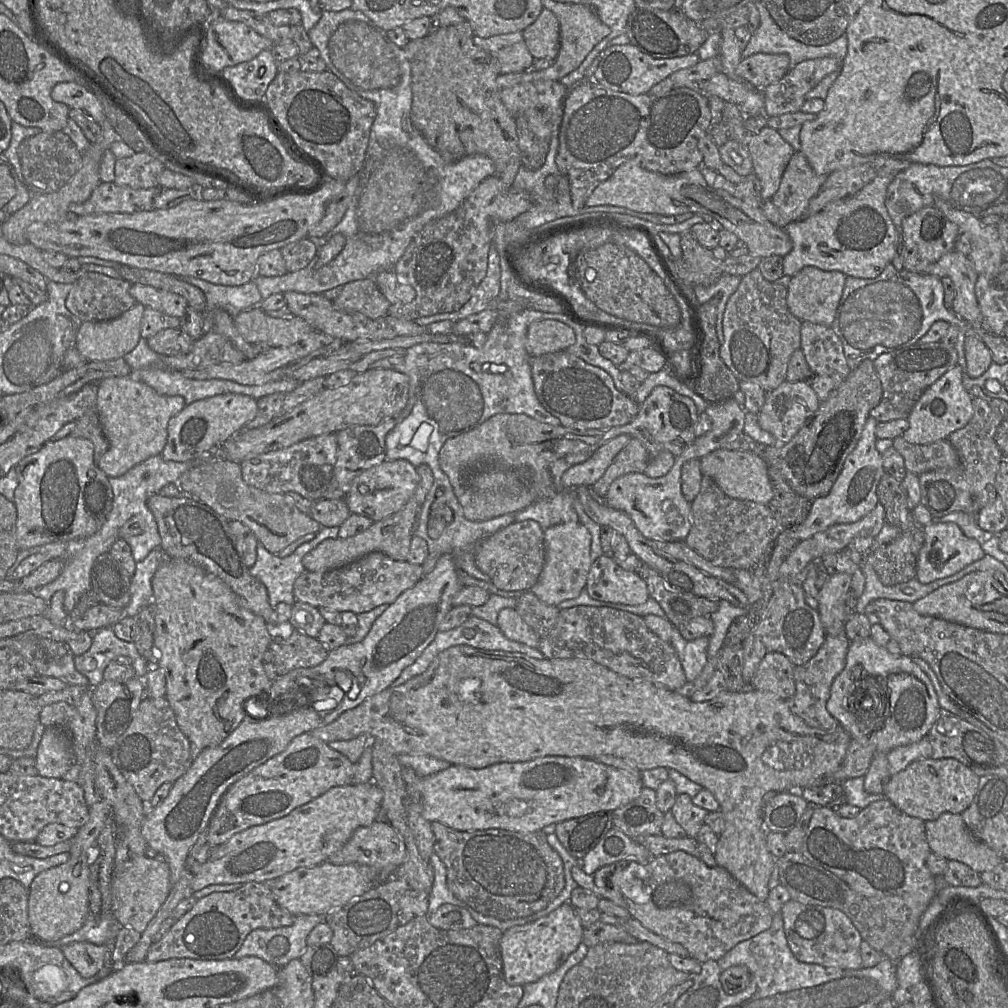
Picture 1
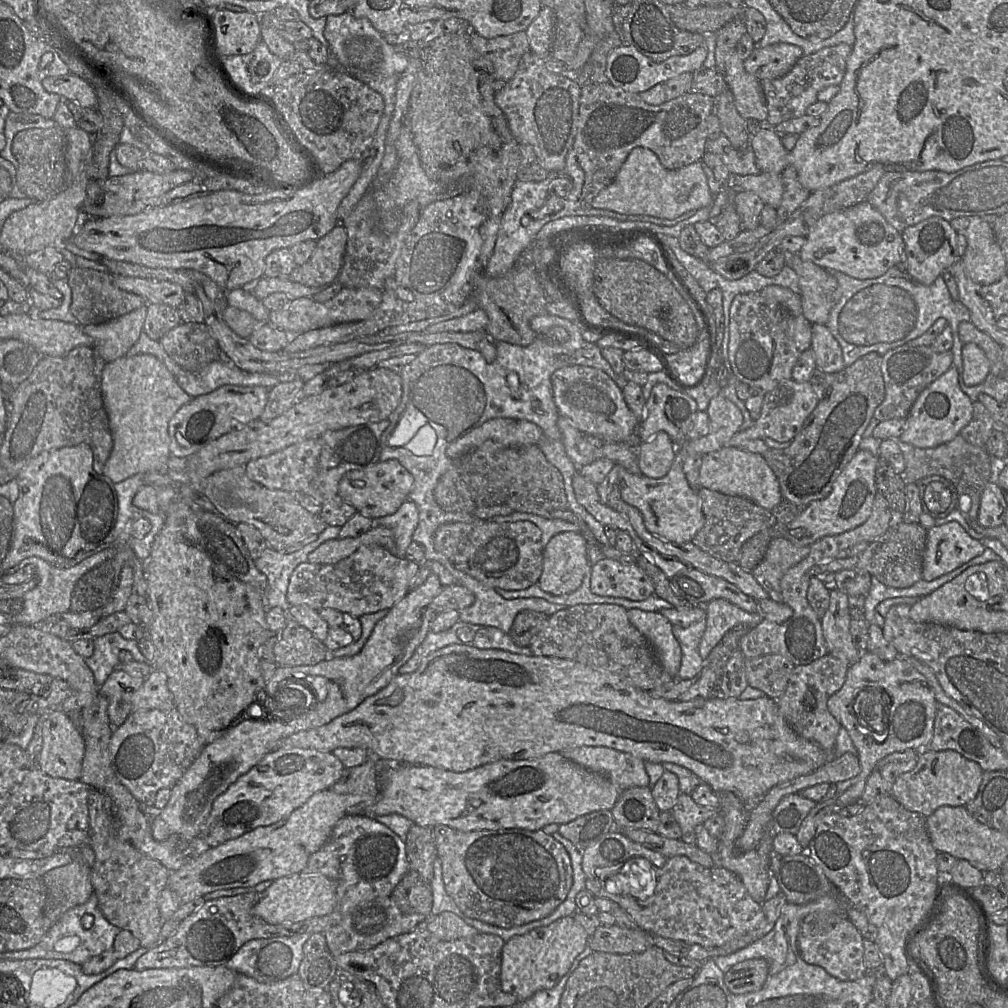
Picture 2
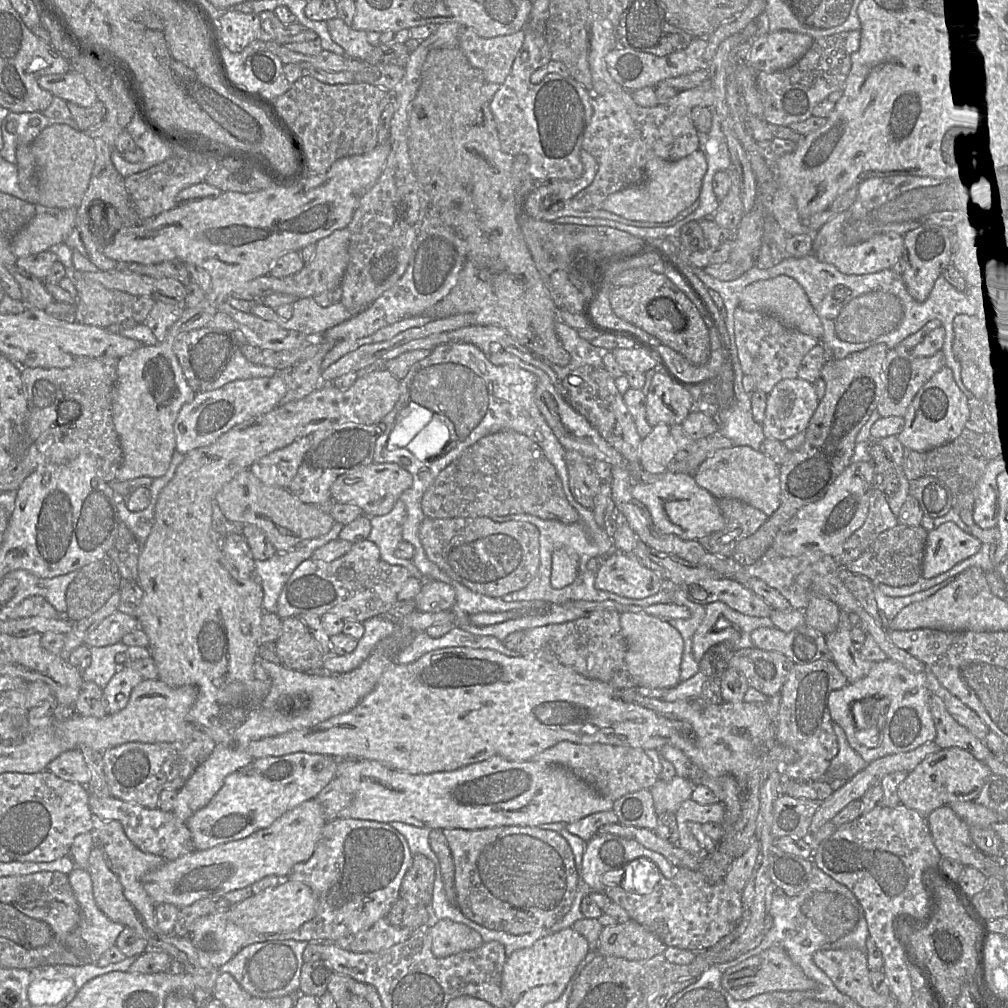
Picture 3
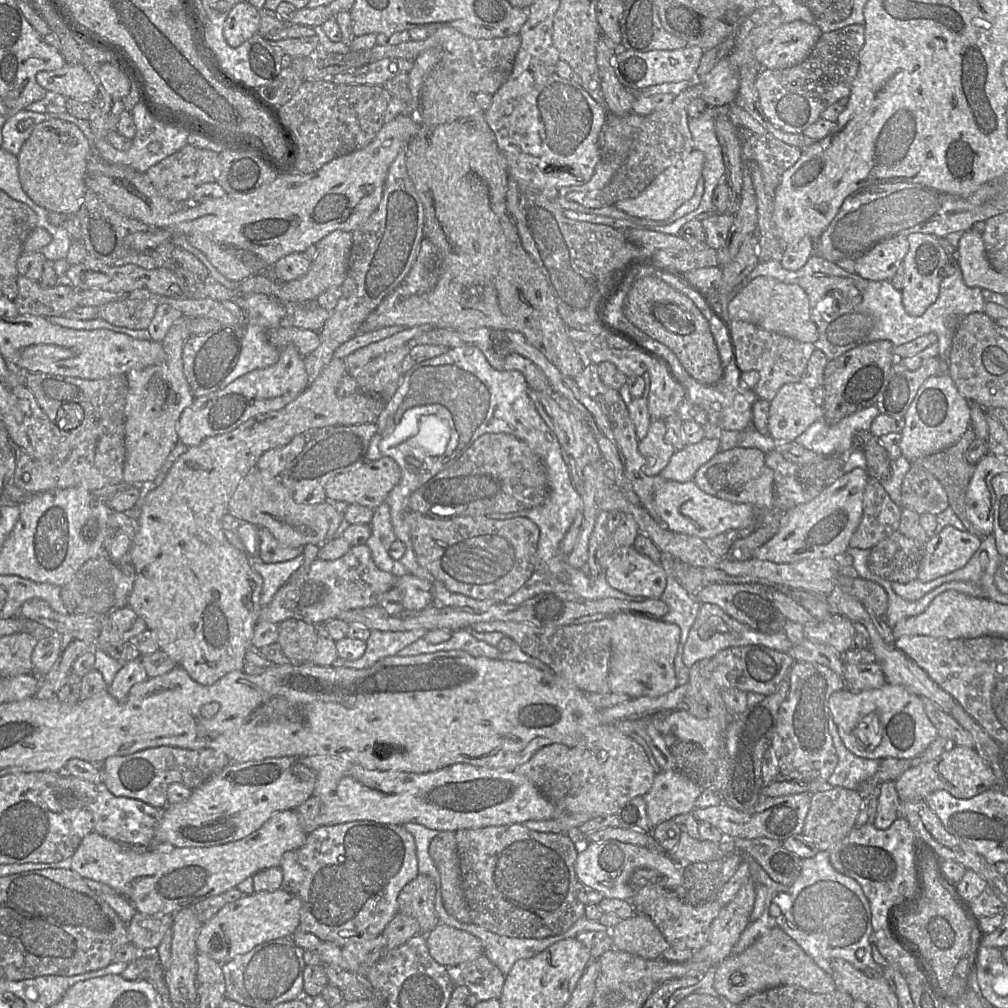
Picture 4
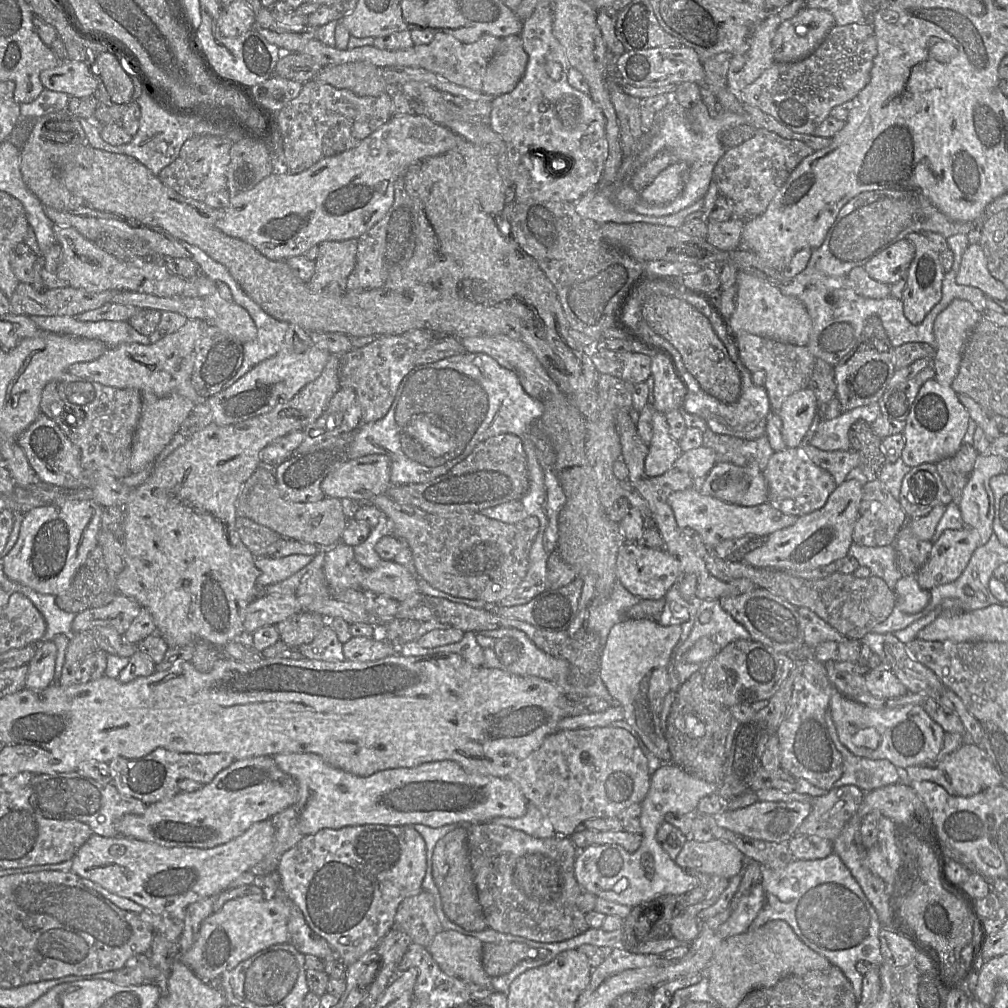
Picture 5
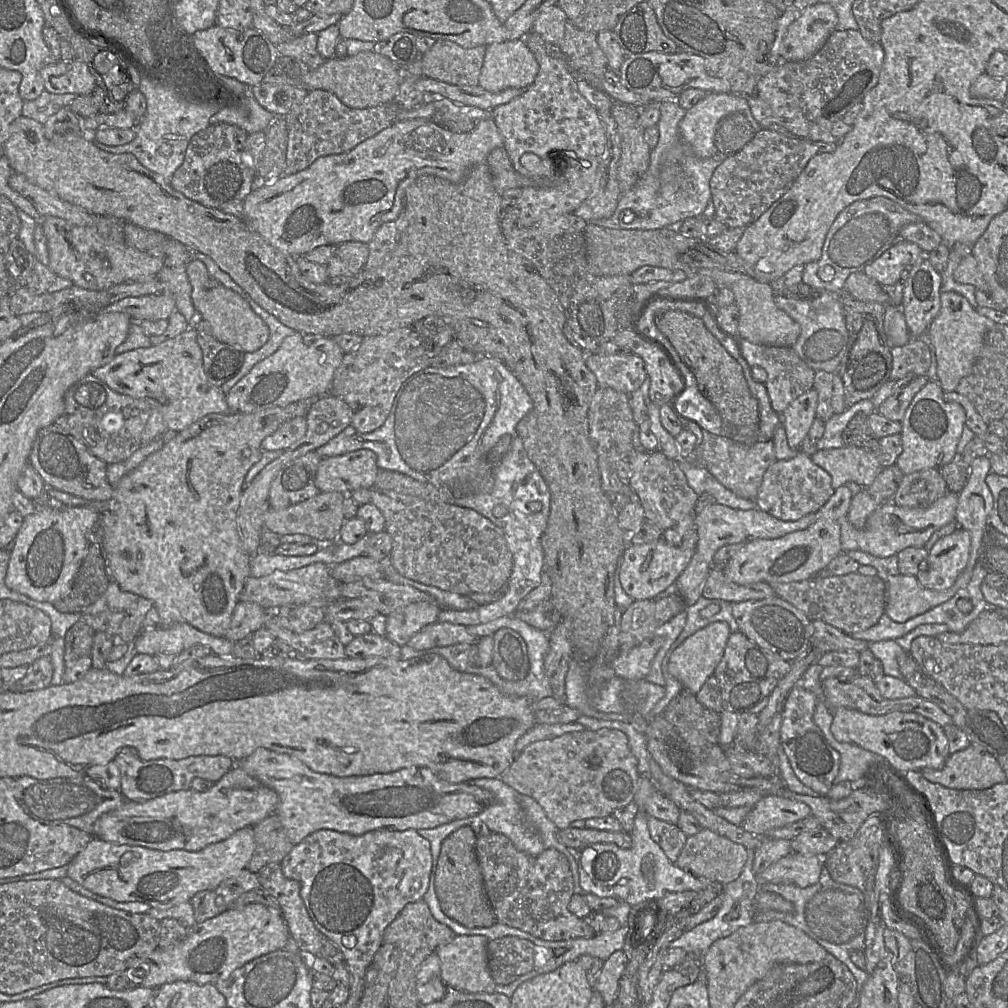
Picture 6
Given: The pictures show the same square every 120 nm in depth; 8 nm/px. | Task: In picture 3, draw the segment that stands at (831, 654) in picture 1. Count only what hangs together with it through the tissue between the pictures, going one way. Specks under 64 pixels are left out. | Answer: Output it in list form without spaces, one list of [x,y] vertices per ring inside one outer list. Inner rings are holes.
[[[816,660],[807,664],[794,664],[783,684],[778,713],[777,743],[793,749],[798,754],[794,763],[781,765],[782,776],[797,781],[825,779],[831,760],[838,753],[838,743],[833,730],[833,720],[828,709],[830,692],[848,684],[845,675],[833,660]]]

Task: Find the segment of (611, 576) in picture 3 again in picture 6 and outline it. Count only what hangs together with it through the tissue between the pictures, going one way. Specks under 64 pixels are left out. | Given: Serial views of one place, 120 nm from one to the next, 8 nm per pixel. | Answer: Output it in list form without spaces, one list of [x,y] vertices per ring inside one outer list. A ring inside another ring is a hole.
[[[662,537],[648,543],[626,546],[620,560],[619,579],[623,590],[634,600],[652,599],[675,582],[688,566],[696,548],[674,546]]]

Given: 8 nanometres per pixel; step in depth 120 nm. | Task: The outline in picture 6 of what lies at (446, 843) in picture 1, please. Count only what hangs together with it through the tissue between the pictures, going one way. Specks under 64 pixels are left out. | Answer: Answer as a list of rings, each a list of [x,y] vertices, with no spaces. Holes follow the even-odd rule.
[[[500,833],[477,836],[475,849],[484,889],[498,923],[545,941],[591,938],[596,934],[584,919],[568,909],[574,894],[574,883],[564,854],[548,848],[538,856],[531,856],[516,849],[510,839]]]

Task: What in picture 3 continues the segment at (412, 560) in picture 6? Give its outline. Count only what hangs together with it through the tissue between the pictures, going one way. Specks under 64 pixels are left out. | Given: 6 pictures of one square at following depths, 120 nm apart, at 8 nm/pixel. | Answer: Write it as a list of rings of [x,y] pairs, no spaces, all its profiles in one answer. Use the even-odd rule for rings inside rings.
[[[425,517],[419,537],[427,558],[473,592],[503,597],[523,589],[538,571],[539,530],[523,521],[495,522],[490,517]]]

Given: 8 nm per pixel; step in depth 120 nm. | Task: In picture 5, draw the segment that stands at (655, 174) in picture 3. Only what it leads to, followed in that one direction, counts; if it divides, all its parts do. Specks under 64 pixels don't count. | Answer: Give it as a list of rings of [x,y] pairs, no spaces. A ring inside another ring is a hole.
[[[676,162],[664,169],[640,194],[649,204],[665,204],[673,201],[682,192],[688,179],[689,166]]]

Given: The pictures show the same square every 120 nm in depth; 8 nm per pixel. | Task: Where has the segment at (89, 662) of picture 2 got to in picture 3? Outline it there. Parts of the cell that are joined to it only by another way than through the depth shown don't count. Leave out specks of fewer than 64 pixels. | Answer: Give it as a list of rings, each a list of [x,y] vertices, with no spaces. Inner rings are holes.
[[[122,641],[104,647],[90,647],[92,660],[91,664],[82,671],[84,681],[92,681],[104,689],[114,674],[124,667],[116,663],[115,655],[125,653],[127,649],[128,646]]]

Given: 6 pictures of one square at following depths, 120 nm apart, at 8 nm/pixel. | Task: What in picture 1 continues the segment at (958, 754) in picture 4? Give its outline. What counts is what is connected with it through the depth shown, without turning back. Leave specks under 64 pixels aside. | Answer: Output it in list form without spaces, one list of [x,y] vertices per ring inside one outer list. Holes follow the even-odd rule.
[[[954,758],[918,759],[892,775],[883,794],[905,814],[927,822],[944,812],[961,814],[971,804],[979,780],[979,776]]]

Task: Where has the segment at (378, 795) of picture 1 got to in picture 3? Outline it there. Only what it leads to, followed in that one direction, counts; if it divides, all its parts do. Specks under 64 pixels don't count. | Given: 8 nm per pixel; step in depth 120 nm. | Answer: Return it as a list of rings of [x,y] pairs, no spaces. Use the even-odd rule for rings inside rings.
[[[310,799],[283,814],[269,827],[246,838],[169,860],[146,873],[141,882],[156,905],[170,903],[183,908],[204,897],[222,896],[251,886],[266,876],[287,877],[295,864],[312,856],[325,824],[323,807],[317,799]]]

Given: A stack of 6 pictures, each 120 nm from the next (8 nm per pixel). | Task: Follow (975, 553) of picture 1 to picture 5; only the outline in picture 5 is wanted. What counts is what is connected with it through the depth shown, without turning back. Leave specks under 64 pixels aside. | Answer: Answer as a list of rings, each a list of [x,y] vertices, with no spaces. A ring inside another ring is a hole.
[[[970,527],[945,530],[933,543],[926,562],[919,568],[916,580],[922,589],[955,581],[979,547],[979,535]]]

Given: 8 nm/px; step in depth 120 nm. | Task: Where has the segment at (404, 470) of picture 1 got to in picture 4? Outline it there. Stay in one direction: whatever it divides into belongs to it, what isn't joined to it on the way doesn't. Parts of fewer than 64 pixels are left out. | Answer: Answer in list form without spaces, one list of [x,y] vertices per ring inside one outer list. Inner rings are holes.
[[[390,457],[365,461],[360,466],[336,475],[325,486],[327,500],[335,504],[359,504],[375,509],[386,501],[392,489],[401,479],[401,469]]]

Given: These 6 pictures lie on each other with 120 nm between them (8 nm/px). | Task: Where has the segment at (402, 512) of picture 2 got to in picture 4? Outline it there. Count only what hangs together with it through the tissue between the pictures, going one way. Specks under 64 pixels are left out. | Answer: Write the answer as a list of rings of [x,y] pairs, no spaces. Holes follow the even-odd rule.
[[[386,501],[374,509],[370,526],[371,535],[365,544],[369,547],[376,566],[395,577],[408,574],[408,569],[389,555],[390,546],[397,538],[392,526],[390,507]]]

